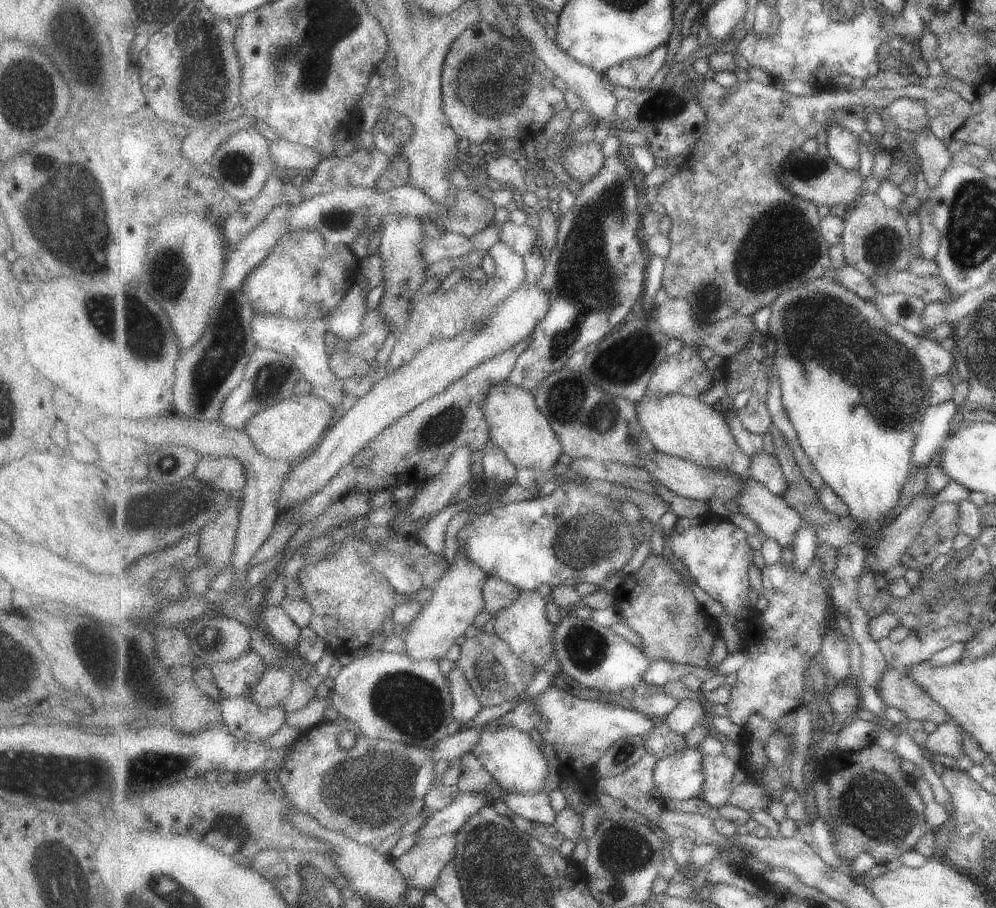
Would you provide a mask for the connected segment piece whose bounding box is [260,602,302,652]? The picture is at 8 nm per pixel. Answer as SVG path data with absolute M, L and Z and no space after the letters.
M267 602L265 603L260 606L260 609L264 614L262 624L264 624L266 632L290 652L299 650L298 644L300 644L300 636L302 636L302 627L288 615L288 612L280 604L267 606Z

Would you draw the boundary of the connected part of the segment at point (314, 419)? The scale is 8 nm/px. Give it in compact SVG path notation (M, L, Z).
M310 392L279 401L269 409L256 414L247 424L246 431L251 434L258 448L269 457L295 465L303 463L316 452L339 419L338 409Z

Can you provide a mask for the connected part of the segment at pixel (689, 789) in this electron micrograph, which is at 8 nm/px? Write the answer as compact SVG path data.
M690 747L669 759L658 761L655 783L666 799L690 800L702 797L708 776L705 755Z

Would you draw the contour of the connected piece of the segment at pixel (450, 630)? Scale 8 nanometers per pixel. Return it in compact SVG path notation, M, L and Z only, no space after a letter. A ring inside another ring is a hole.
M460 549L452 568L440 580L434 590L432 600L411 622L410 631L404 634L408 655L417 661L446 658L454 644L467 638L468 629L476 622L478 615L487 608L484 588L489 574L467 556L467 551Z

